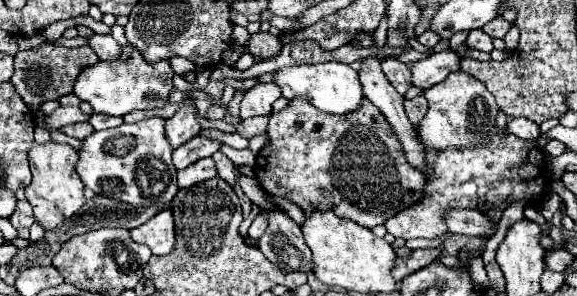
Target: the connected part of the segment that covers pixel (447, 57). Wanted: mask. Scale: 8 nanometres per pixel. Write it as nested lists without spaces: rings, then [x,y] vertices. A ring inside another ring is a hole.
[[[454,51],[432,53],[430,57],[416,61],[412,65],[412,85],[420,89],[428,89],[440,81],[444,81],[450,73],[460,71],[460,59]]]

